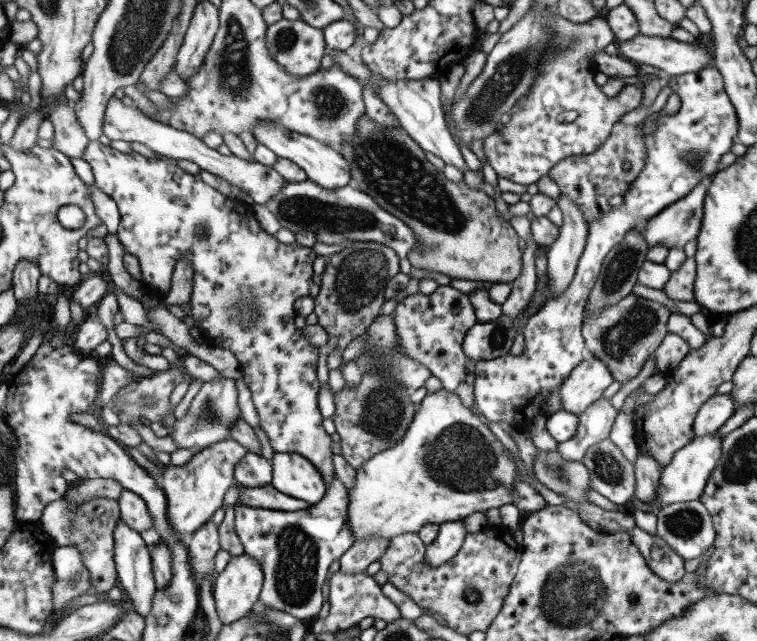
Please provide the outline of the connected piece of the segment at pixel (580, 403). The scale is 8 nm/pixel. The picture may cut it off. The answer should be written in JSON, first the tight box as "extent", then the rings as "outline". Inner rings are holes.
{"extent":[558,352,613,416],"outline":[[[586,352],[558,387],[561,409],[579,416],[613,381],[605,364]]]}

